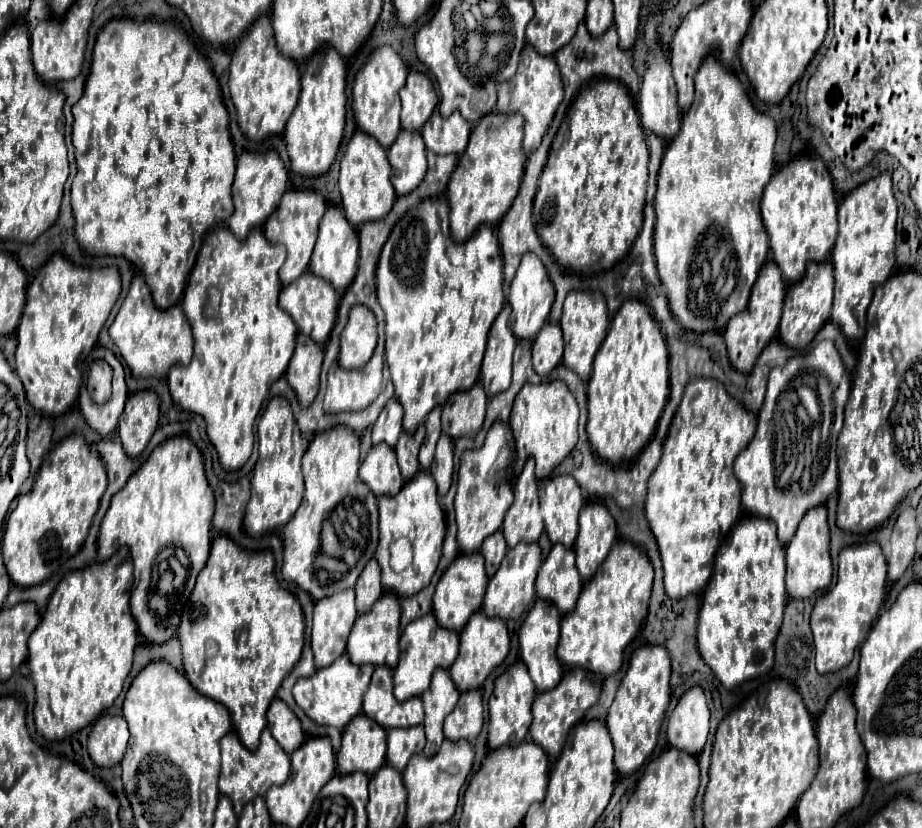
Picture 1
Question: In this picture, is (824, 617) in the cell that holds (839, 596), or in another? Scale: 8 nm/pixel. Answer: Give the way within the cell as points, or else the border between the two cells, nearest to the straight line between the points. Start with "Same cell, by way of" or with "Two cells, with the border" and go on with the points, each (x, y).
Same cell, by way of (827, 604)

